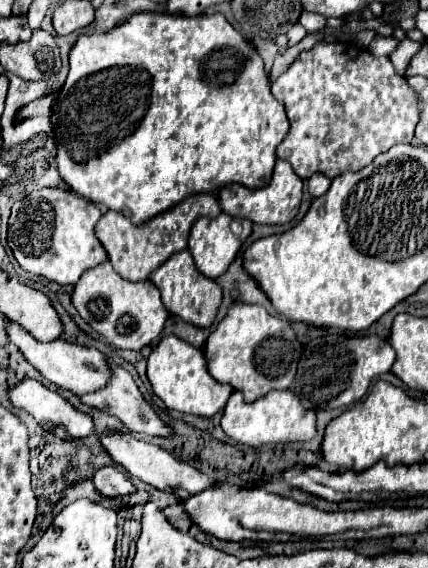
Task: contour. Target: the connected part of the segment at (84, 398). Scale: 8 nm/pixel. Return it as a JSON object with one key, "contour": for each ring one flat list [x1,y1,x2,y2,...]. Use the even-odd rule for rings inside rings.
{"contour":[[107,357,107,365,109,365,109,371,111,371,111,379,107,381,107,385,99,391,93,391,93,393,83,393,79,395,81,403,83,405,89,405,89,407,95,407,95,409,101,409,113,417,117,417,129,431,133,433,145,433,145,435,161,435,161,437,167,437,171,435,171,429,157,417,157,413,149,407,149,403,143,399,139,387,135,385,131,373,127,369,123,369,121,365,117,365,111,357]]}

